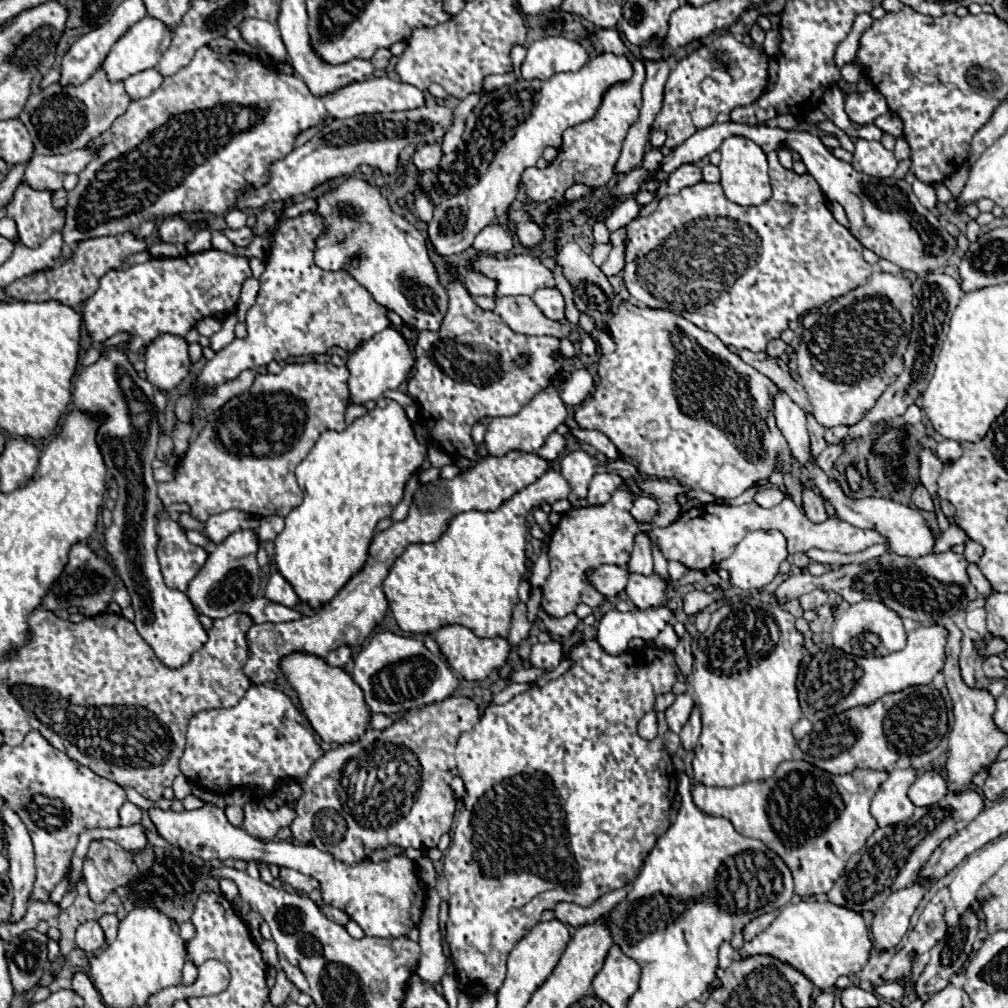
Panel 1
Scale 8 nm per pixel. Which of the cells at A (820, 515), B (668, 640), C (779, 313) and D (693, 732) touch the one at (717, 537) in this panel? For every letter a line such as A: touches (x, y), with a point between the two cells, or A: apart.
A: touches (815, 522)
B: apart
C: apart
D: apart

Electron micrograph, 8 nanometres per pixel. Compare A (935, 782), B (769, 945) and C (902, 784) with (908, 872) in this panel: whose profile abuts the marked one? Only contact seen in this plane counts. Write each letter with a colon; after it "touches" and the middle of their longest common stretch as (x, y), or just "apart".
A: touches (933, 804)
B: touches (846, 906)
C: touches (899, 823)

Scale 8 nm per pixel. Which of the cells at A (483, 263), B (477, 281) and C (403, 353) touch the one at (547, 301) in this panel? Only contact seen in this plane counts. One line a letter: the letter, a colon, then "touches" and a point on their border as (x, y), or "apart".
A: touches (541, 286)
B: apart
C: apart

